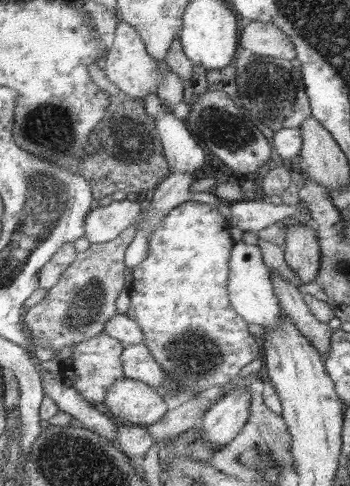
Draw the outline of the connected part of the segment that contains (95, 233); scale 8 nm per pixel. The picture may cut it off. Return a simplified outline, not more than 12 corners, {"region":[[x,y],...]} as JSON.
{"region":[[140,199],[93,208],[85,238],[116,240],[140,214]]}

